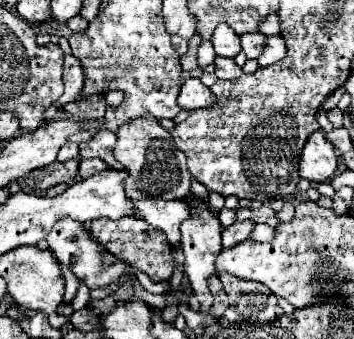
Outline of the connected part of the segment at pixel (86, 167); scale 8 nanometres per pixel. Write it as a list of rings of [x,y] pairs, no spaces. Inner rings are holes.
[[[81,159],[81,163],[79,163],[81,179],[89,179],[89,177],[93,177],[93,173],[101,173],[105,169],[107,169],[105,161],[97,161],[97,159]]]

